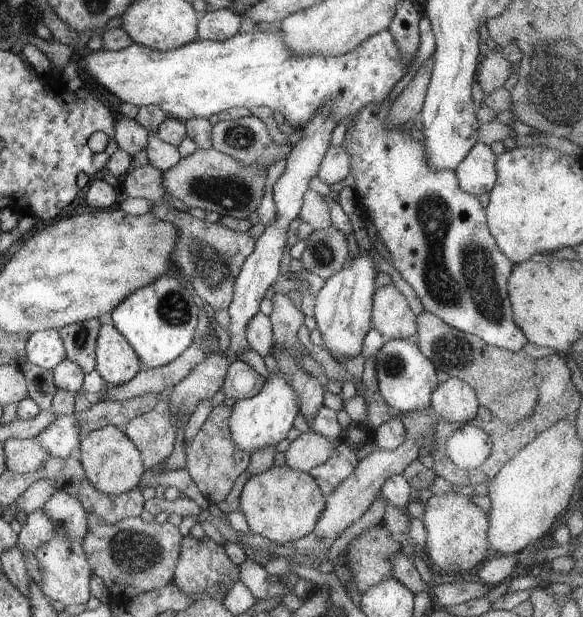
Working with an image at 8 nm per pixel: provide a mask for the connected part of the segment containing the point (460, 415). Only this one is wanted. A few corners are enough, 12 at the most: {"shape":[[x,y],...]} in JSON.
{"shape":[[456,377],[431,394],[440,420],[477,418],[477,392]]}

